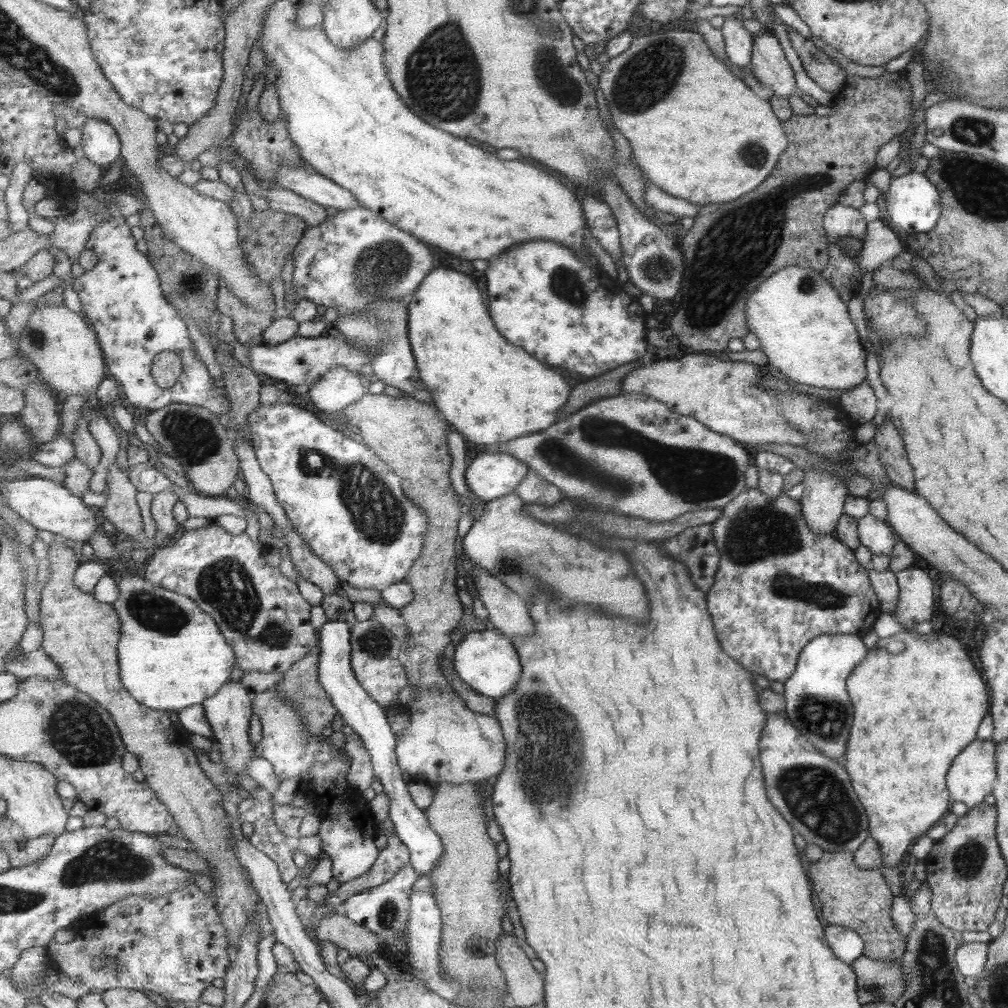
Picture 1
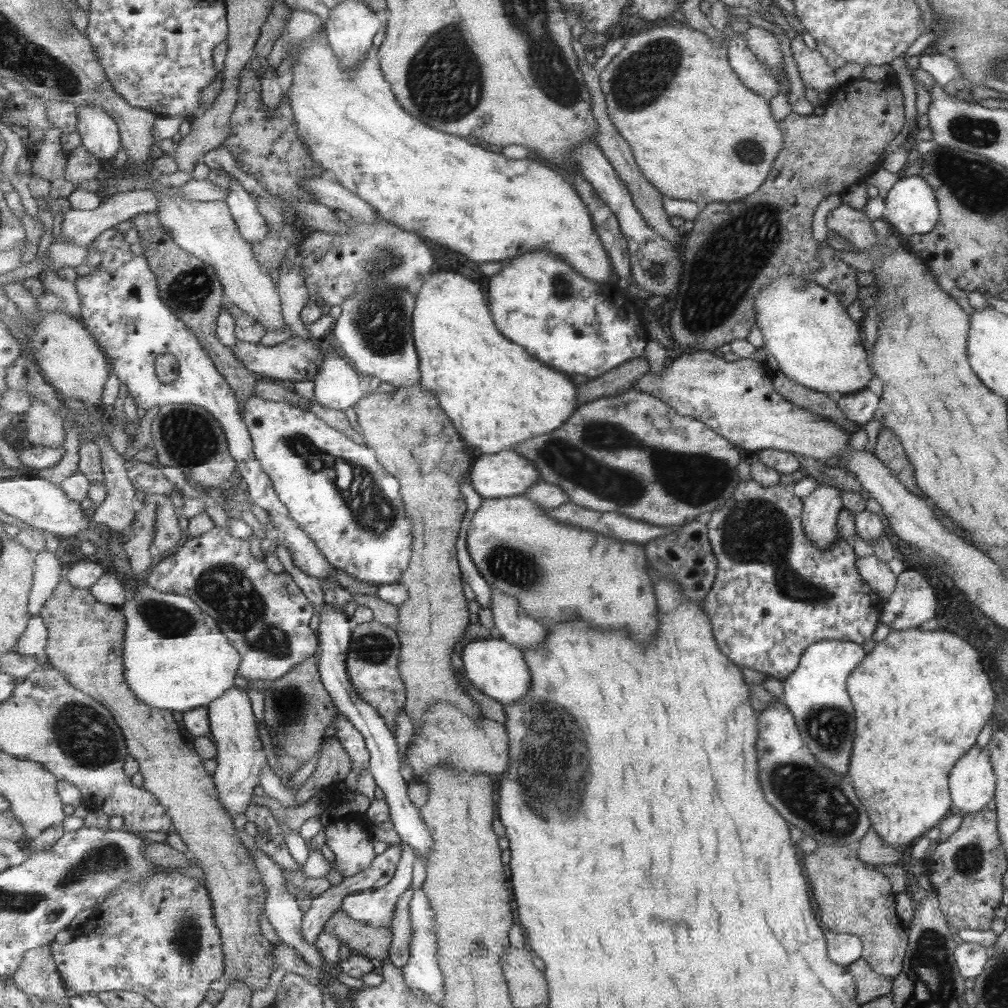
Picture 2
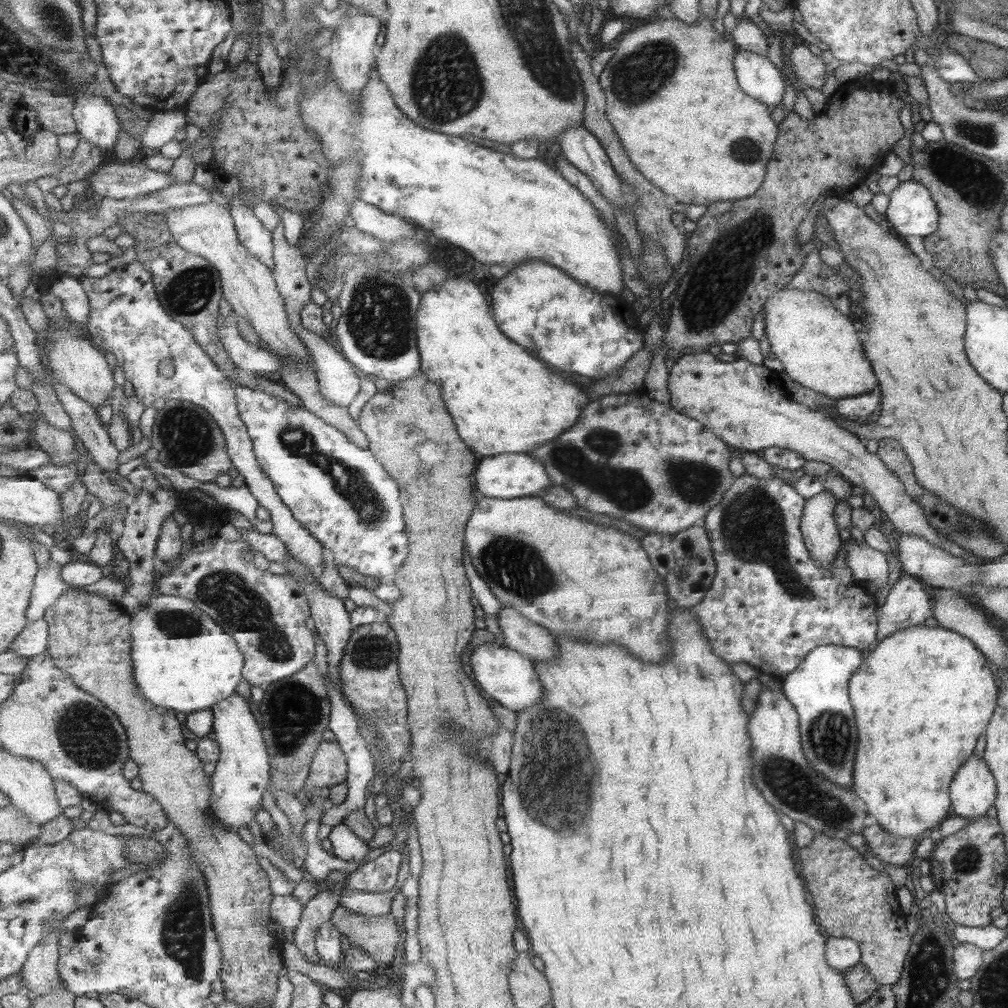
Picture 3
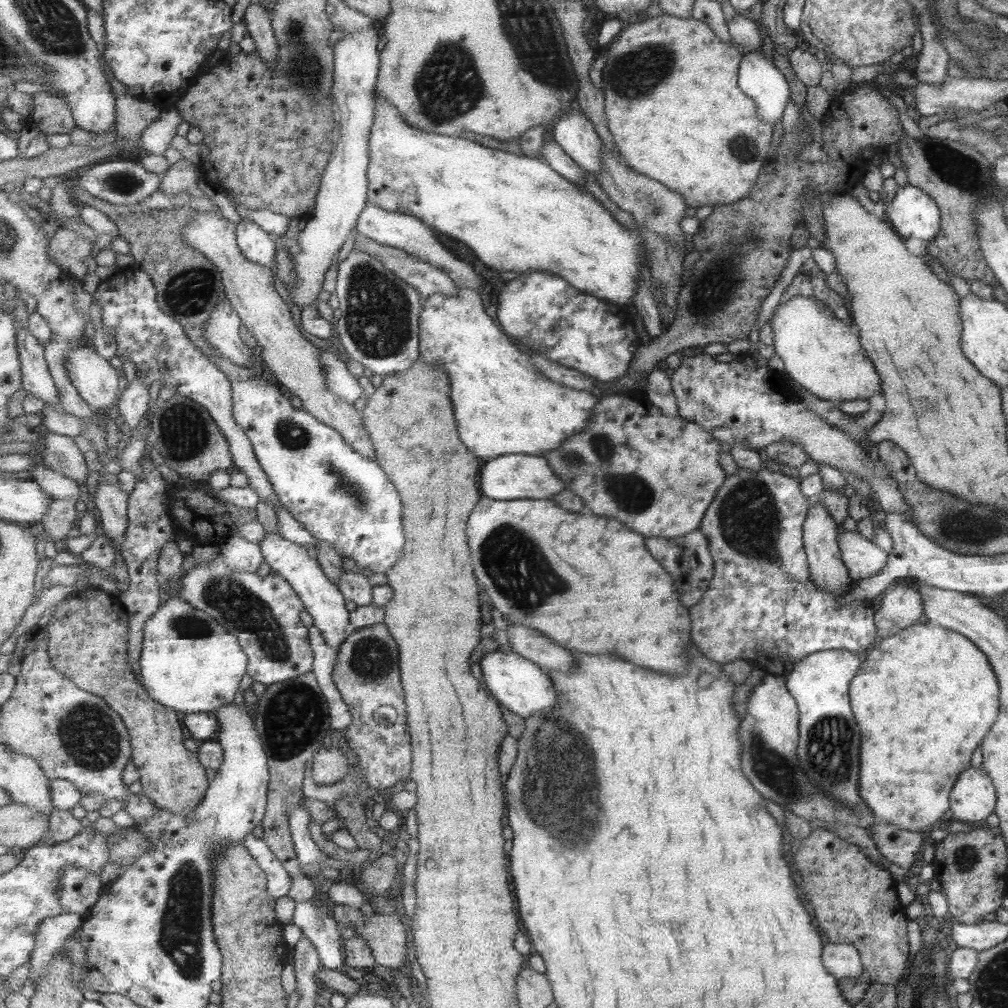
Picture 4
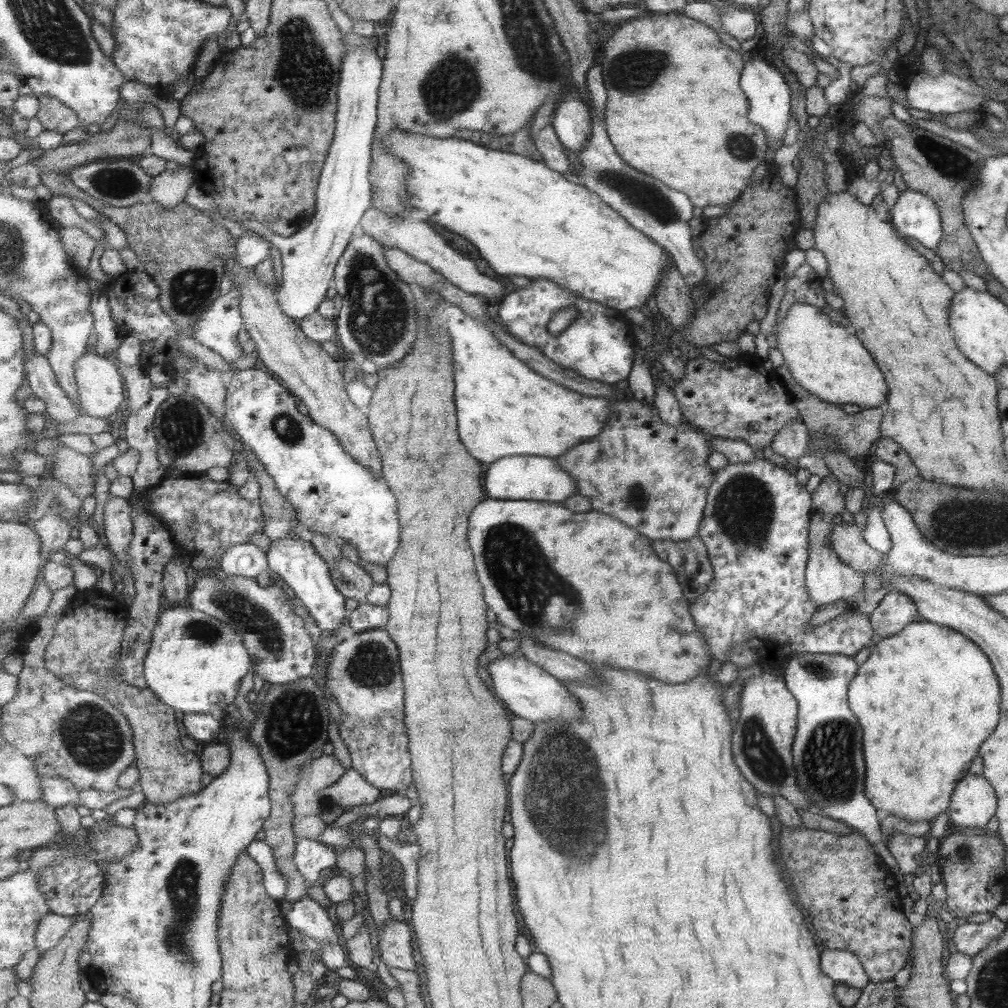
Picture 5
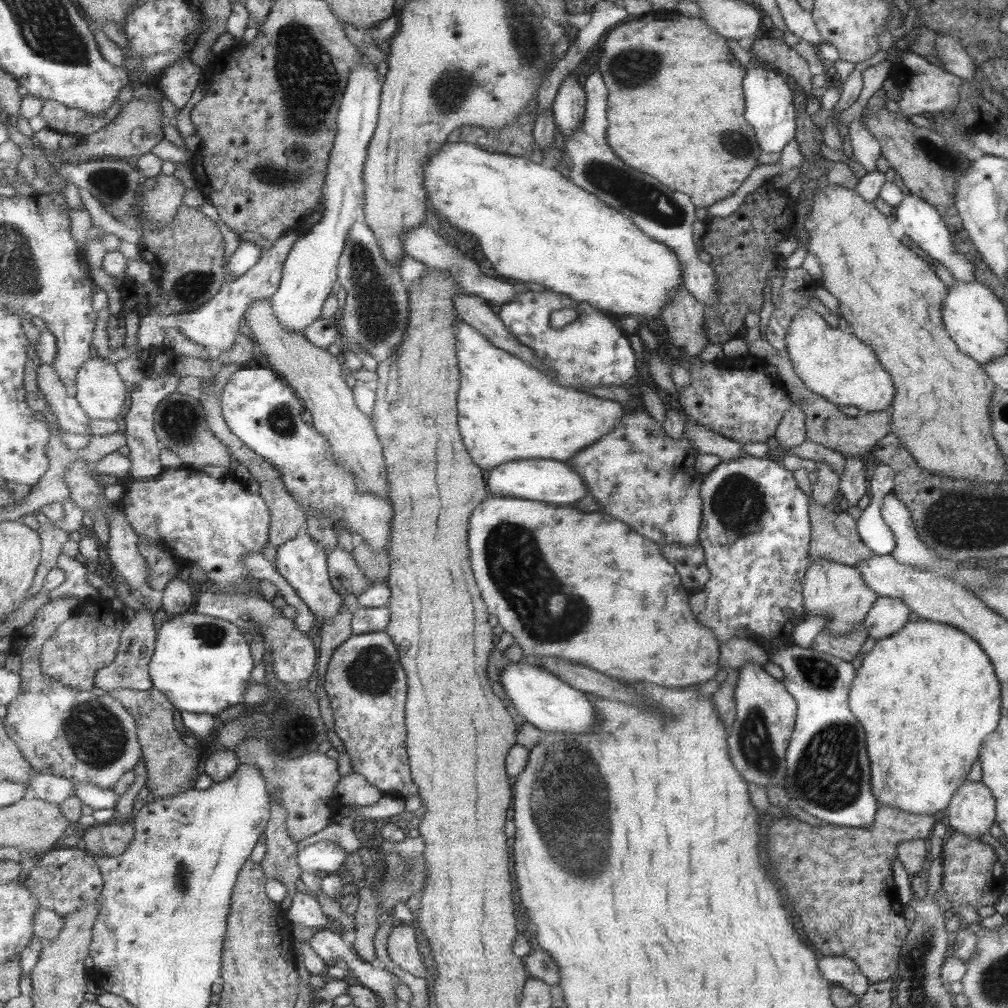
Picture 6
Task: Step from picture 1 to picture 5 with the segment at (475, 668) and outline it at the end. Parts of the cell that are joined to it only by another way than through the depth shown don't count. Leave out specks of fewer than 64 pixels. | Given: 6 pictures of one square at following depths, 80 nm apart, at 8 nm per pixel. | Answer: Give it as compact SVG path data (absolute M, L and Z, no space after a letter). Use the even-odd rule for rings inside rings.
M519 653L495 659L490 664L488 672L493 677L494 694L510 713L520 718L531 720L533 723L557 722L557 720L571 722L571 720L581 718L583 707L577 696L569 693L564 683L544 667L531 662Z

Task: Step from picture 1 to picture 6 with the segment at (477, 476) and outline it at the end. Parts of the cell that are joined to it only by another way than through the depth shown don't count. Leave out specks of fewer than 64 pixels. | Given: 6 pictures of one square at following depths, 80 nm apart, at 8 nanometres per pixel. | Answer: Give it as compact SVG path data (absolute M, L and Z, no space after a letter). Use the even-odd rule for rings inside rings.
M521 459L504 462L488 475L489 491L494 496L511 496L539 502L571 506L580 498L589 496L589 487L577 471L563 461L549 459Z

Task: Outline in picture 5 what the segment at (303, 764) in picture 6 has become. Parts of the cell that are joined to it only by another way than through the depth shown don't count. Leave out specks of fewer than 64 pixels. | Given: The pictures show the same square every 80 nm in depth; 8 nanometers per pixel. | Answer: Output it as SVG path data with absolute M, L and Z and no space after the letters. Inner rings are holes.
M322 755L315 760L309 760L309 763L303 767L299 784L292 794L296 814L294 832L298 840L301 840L301 838L311 838L312 840L319 841L321 836L323 836L323 832L328 830L329 825L324 820L321 820L319 816L321 807L325 805L325 802L328 803L323 796L320 796L320 790L325 790L325 788L333 786L333 784L337 783L347 772L348 770L345 766L333 755Z

